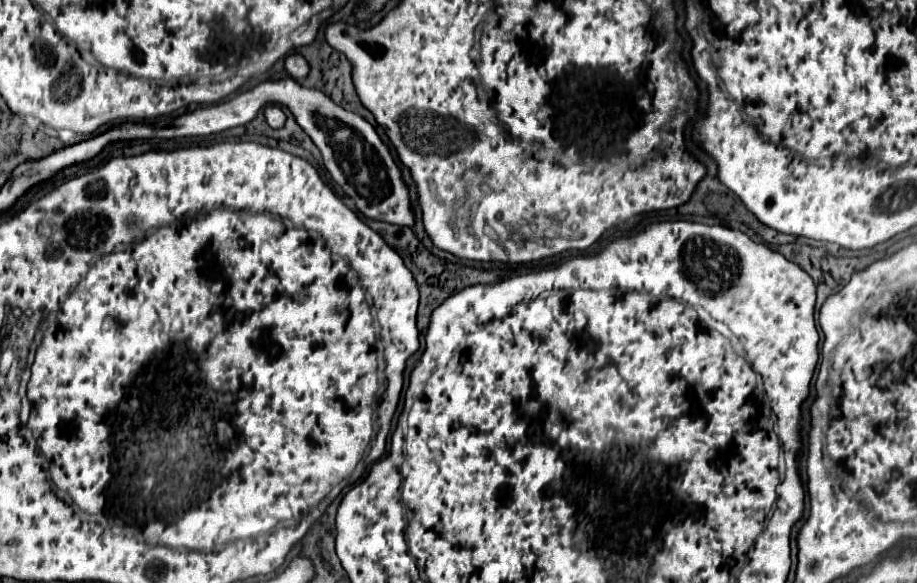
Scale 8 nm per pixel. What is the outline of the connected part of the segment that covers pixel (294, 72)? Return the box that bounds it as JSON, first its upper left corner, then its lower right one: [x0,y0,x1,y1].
[286,53,310,81]

